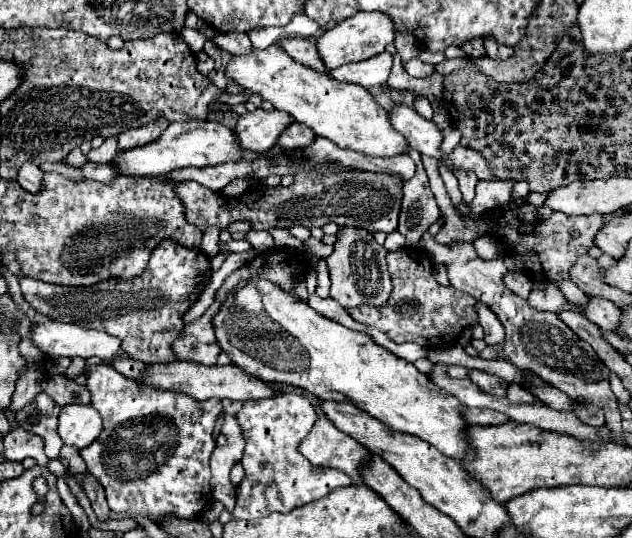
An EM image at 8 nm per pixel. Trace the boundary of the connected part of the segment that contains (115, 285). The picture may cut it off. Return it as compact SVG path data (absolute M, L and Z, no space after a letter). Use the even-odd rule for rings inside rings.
M165 239L151 255L147 269L133 279L105 279L91 287L65 287L51 285L37 279L21 277L21 291L29 305L47 315L49 319L63 323L77 323L79 327L107 331L121 339L121 349L137 361L145 363L171 363L175 361L173 341L181 335L185 323L183 317L197 301L199 293L207 287L211 277L211 261L201 249L189 249L173 239ZM65 293L87 295L65 295Z

